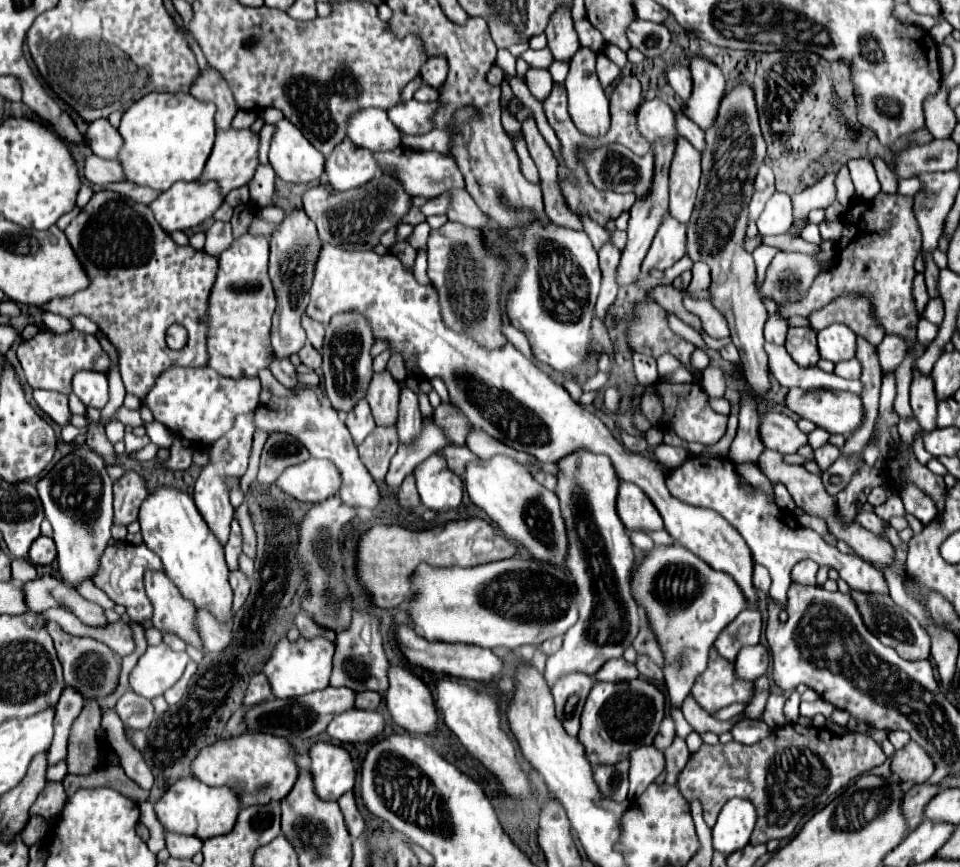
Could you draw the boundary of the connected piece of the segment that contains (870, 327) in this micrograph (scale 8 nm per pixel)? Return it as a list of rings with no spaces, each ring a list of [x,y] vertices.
[[[850,294],[850,298],[840,298],[838,302],[826,306],[826,310],[818,310],[818,314],[810,316],[814,330],[822,330],[834,322],[846,324],[872,346],[878,346],[884,338],[882,326],[878,326],[878,320],[872,316],[870,302],[866,302],[866,298],[854,298],[854,294]]]

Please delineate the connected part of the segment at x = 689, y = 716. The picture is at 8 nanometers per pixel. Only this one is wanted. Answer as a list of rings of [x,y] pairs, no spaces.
[[[692,694],[682,702],[682,712],[684,712],[684,716],[686,716],[686,720],[690,722],[690,726],[696,730],[696,732],[704,732],[704,730],[712,730],[712,732],[716,732],[716,734],[722,734],[722,732],[728,732],[738,720],[742,720],[744,718],[744,712],[740,712],[738,716],[734,716],[732,720],[726,720],[726,722],[722,722],[722,720],[716,720],[716,718],[712,718],[694,698],[692,698]]]

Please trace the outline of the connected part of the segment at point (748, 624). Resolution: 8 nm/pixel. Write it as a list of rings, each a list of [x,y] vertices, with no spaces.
[[[746,608],[742,614],[738,614],[716,638],[714,646],[716,650],[728,658],[730,662],[736,660],[736,654],[746,644],[758,644],[762,630],[762,614],[758,608]]]

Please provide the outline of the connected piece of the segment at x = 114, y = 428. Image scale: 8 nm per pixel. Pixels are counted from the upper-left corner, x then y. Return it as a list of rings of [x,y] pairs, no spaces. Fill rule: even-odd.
[[[112,420],[112,422],[106,426],[106,436],[110,438],[112,444],[118,442],[118,440],[122,440],[122,436],[124,436],[124,424],[122,424],[120,420]]]

